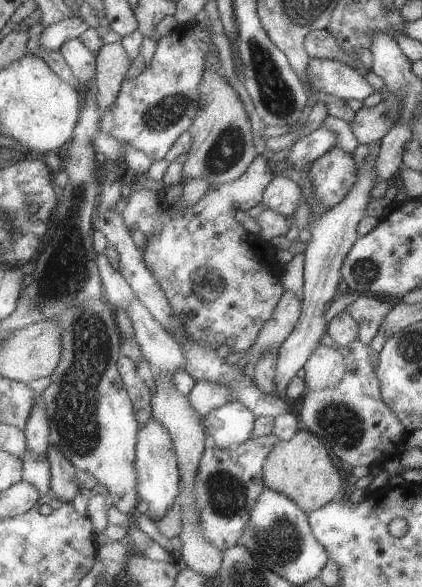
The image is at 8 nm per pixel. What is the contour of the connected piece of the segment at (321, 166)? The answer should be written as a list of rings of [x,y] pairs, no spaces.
[[[333,146],[311,163],[309,178],[315,190],[315,198],[329,210],[345,200],[357,182],[358,164],[353,155],[339,146]]]

